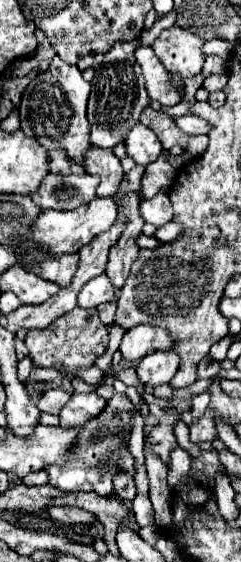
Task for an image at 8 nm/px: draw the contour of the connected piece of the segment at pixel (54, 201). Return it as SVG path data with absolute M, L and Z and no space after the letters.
M49 172L43 178L43 184L31 196L39 208L53 210L75 210L95 198L95 188L99 184L99 176L91 174L69 174L59 176Z

